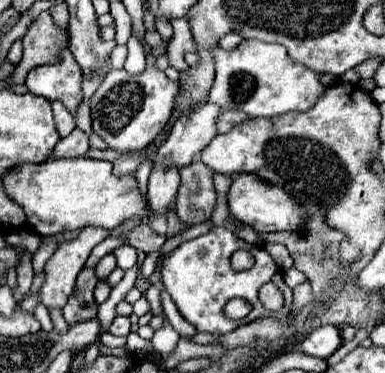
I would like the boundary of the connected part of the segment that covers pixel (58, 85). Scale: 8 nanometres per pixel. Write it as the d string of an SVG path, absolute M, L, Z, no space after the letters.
M68 48L60 52L58 64L32 68L26 76L26 86L32 94L42 96L50 102L66 102L64 106L72 114L76 114L76 108L82 102L82 70Z

